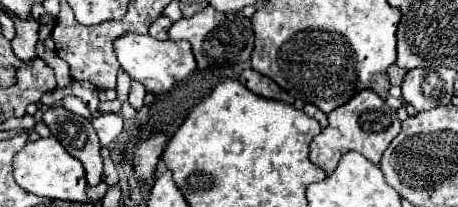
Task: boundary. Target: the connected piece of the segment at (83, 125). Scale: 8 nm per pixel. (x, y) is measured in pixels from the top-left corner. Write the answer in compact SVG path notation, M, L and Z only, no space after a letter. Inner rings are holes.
M47 108L43 112L43 122L65 146L65 150L83 164L87 186L97 186L103 174L103 160L99 156L101 144L91 126L91 120L65 112L63 108Z

